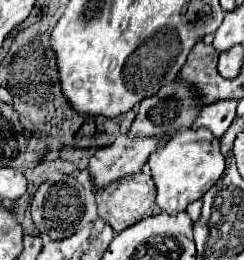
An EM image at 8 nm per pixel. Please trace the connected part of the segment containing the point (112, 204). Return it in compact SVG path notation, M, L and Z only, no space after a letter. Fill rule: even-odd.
M148 174L130 176L116 182L108 192L106 206L102 206L102 210L106 208L104 220L114 230L124 230L148 216L160 214L158 212L160 208L154 202L156 190L150 190L150 188L154 188L154 182Z

